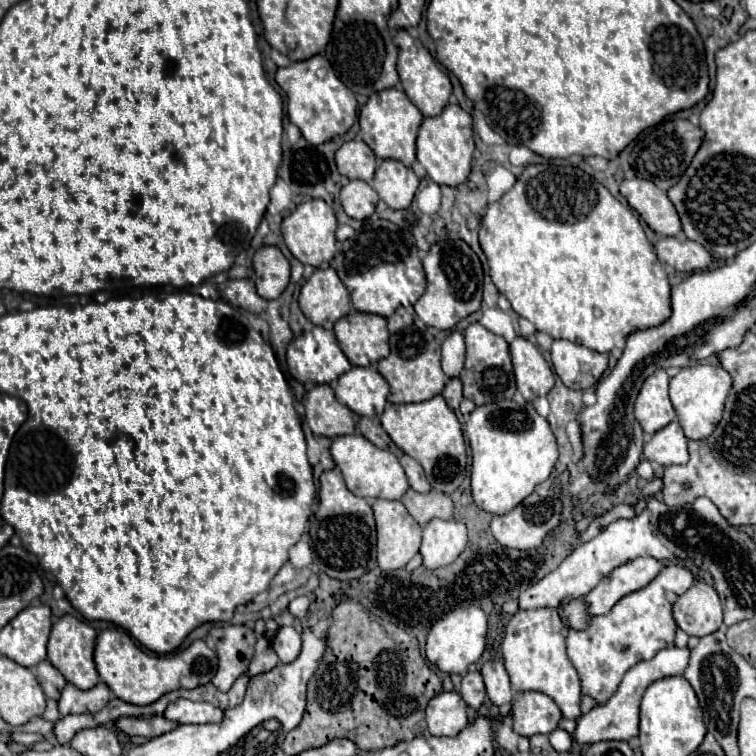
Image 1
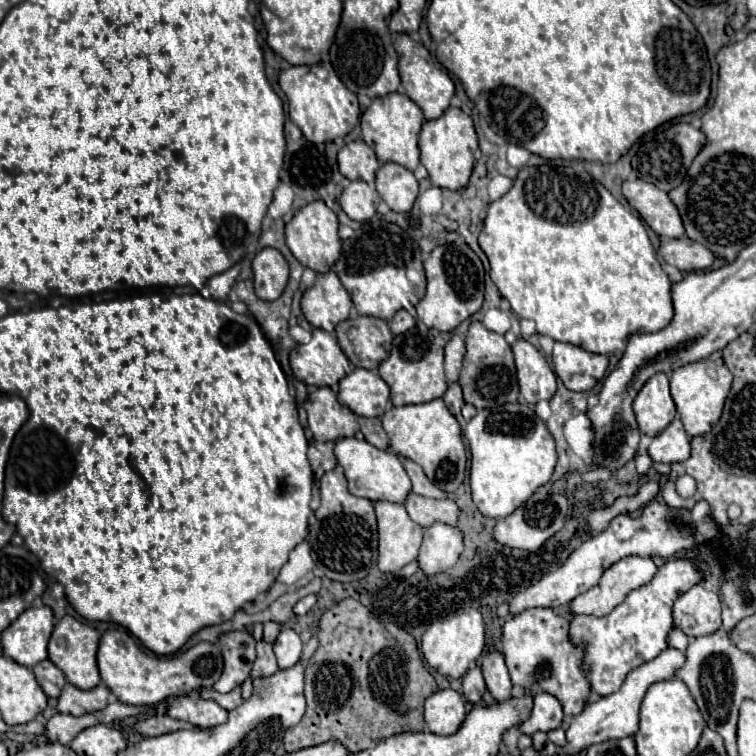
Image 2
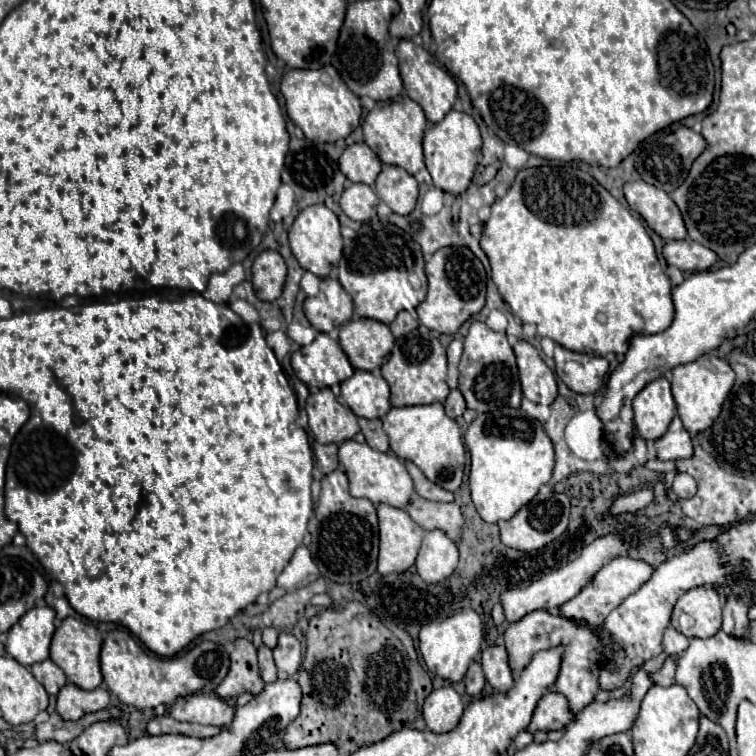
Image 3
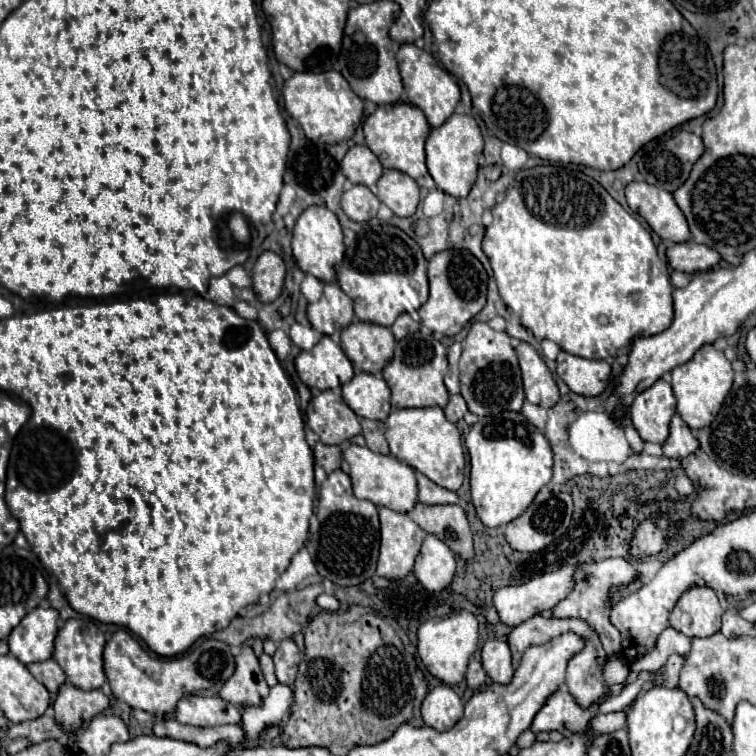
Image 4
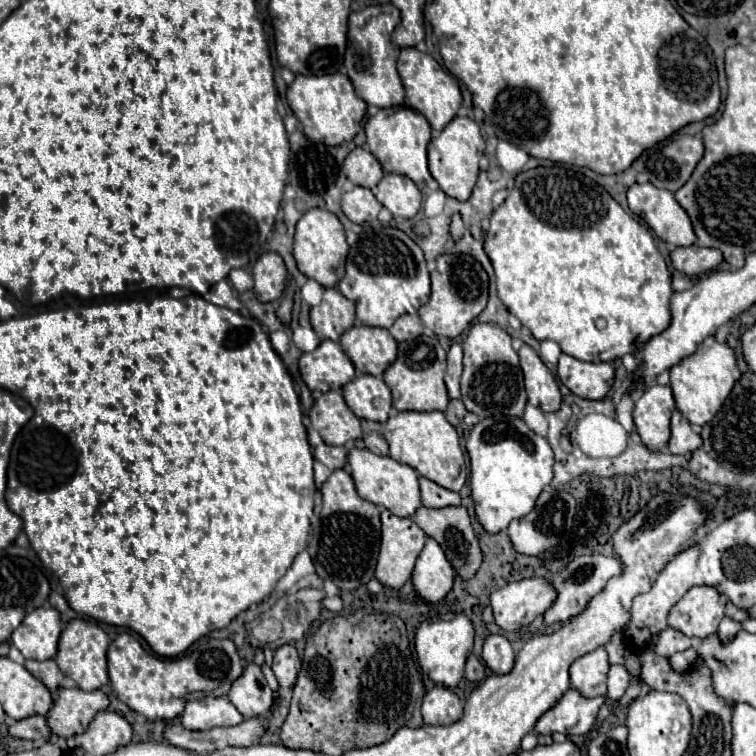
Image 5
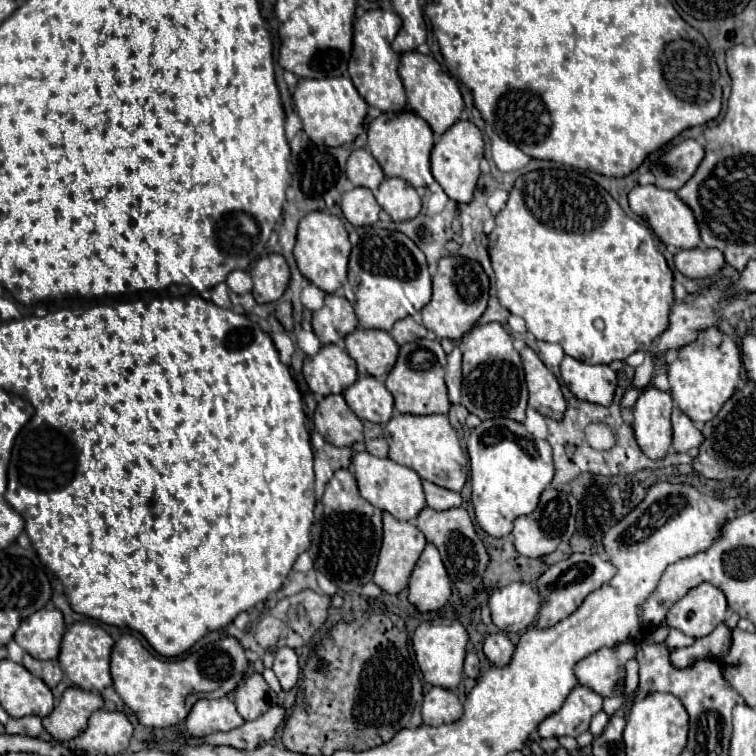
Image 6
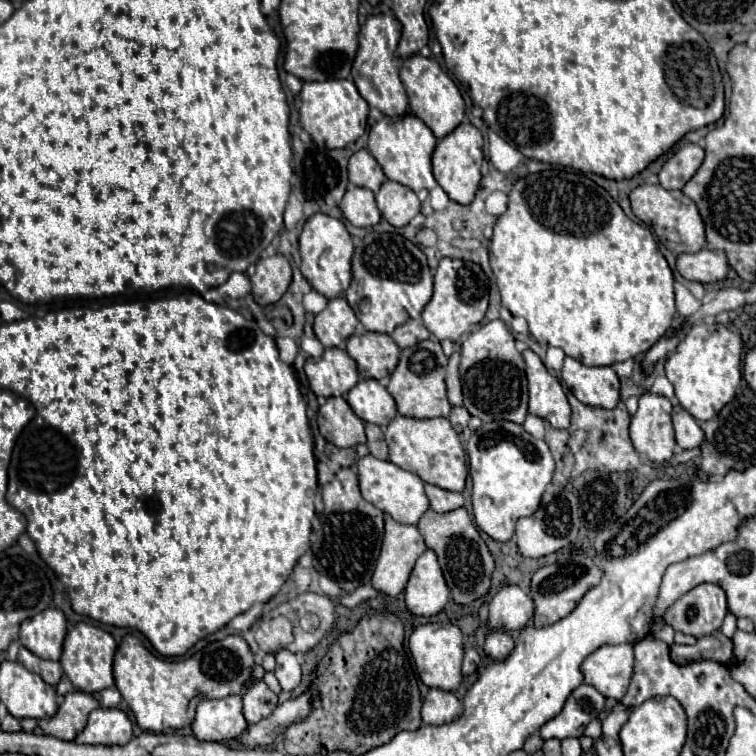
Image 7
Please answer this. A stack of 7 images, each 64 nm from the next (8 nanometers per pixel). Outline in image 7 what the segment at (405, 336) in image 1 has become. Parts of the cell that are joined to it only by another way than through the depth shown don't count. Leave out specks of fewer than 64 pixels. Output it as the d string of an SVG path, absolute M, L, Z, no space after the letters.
M422 340L410 348L404 348L398 360L396 370L390 376L388 392L394 396L398 412L402 416L410 418L436 418L436 416L448 416L452 406L446 398L446 374L448 358L442 352L442 346L436 340Z

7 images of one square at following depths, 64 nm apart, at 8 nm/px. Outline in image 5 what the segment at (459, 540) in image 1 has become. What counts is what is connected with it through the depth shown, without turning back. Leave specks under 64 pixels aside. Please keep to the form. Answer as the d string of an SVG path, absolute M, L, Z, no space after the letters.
M428 538L412 572L416 592L426 602L436 604L452 590L452 580L454 580L454 568L448 562L444 550L434 538Z

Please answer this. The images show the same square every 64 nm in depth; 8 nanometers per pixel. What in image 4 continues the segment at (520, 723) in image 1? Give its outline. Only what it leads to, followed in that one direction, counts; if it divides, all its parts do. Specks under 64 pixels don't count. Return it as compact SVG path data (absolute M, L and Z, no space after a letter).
M556 690L554 694L548 696L544 706L536 714L530 730L532 732L558 730L564 736L572 732L582 732L588 726L588 720L596 714L596 708L598 704L580 708L566 690Z

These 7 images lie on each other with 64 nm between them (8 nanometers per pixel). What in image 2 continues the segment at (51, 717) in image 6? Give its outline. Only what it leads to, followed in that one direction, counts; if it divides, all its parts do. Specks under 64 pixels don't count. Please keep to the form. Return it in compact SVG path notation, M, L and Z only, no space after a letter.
M66 684L58 698L58 712L82 716L88 712L98 712L108 704L110 690L106 684L98 684L92 690L80 690L74 684Z

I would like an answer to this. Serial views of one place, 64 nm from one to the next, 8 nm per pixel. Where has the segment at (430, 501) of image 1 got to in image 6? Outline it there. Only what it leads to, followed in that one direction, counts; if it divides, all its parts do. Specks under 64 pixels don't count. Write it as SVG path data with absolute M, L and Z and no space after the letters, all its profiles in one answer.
M462 506L442 510L442 512L436 512L432 508L422 508L416 518L416 526L424 532L426 540L436 544L436 548L440 550L442 560L448 568L450 580L458 588L460 596L472 596L480 588L484 568L488 566L488 554L486 554L482 540L474 532L474 524L472 524L468 512Z

